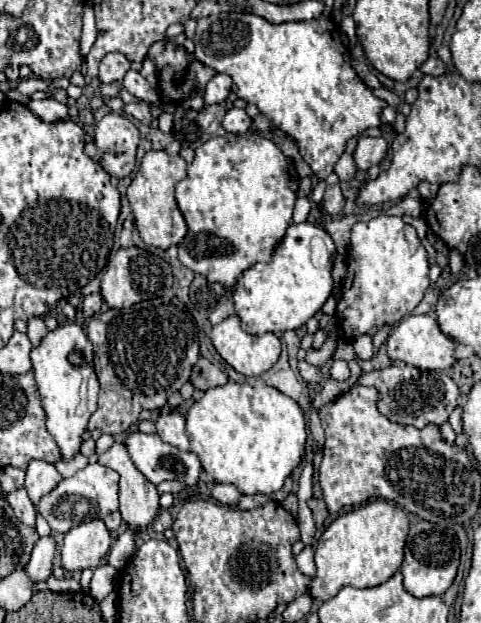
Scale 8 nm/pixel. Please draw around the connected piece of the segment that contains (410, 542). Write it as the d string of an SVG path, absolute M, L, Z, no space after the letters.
M419 521L417 525L411 527L405 541L405 559L401 565L403 585L411 595L415 597L443 595L455 579L457 565L459 565L459 545L455 531L451 527L431 525L427 521Z

